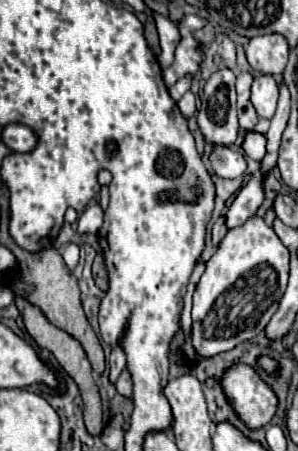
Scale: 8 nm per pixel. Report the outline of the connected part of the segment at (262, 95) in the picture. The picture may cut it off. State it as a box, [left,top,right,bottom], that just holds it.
[251,74,279,120]

